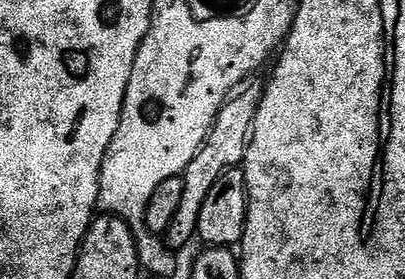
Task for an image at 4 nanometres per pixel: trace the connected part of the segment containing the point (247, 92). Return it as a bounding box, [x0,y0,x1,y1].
[163,75,265,251]

